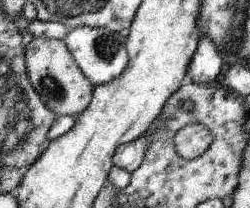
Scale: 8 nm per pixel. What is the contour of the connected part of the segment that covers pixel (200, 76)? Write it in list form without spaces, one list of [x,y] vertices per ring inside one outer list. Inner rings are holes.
[[[201,36],[188,65],[188,80],[196,84],[212,84],[222,77],[225,69],[220,50],[208,36]]]

